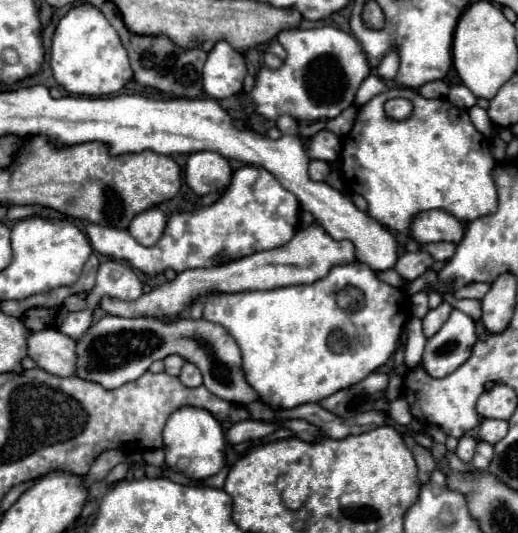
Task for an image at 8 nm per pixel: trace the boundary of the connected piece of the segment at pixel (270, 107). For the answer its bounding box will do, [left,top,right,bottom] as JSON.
[238,27,370,121]

